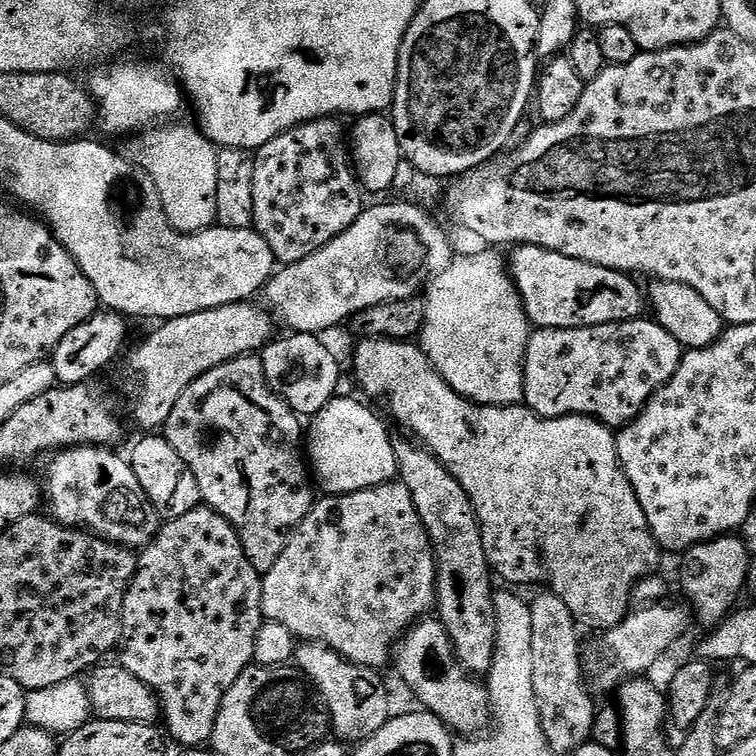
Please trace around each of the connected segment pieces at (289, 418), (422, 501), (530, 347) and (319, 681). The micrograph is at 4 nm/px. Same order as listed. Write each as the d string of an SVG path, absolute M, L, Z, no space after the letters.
M249 354L234 358L225 364L214 366L209 372L198 377L180 395L178 402L174 402L174 410L170 410L170 418L165 422L162 429L164 439L170 442L170 446L174 446L174 450L178 450L178 458L182 458L182 462L186 462L186 466L190 466L194 478L198 478L201 501L205 505L211 506L218 514L222 514L230 522L230 526L234 526L234 530L242 542L242 550L246 550L246 558L250 558L250 566L254 566L254 570L261 574L269 572L273 568L274 562L278 562L278 558L282 558L282 550L286 550L286 542L289 536L303 522L314 503L314 495L312 496L314 480L310 475L305 453L302 451L302 428L300 432L300 424L302 424L301 417L297 416L294 409L266 382L263 359L259 355Z
M407 435L392 436L394 458L397 460L396 475L401 484L410 490L410 498L414 498L414 506L418 510L418 518L422 518L422 526L426 526L428 537L432 543L432 552L436 555L436 606L438 618L448 631L452 643L452 651L456 653L458 662L469 674L487 674L494 658L494 638L496 637L496 619L494 618L494 573L488 566L486 550L482 546L482 530L478 522L478 514L472 505L472 499L462 490L462 482L450 474L450 470L435 454L421 446L415 439Z
M641 318L639 320L627 320L617 324L603 324L602 326L586 326L585 328L538 328L529 335L528 345L526 346L526 358L524 359L524 404L534 414L550 418L559 416L593 416L613 430L619 430L624 425L638 418L638 414L650 402L650 398L670 378L674 378L674 370L678 370L682 349L679 342L674 338L674 334L667 332L661 324L656 323L652 318Z
M311 642L297 643L294 664L324 699L332 719L331 731L335 739L341 742L366 741L382 730L382 726L386 726L393 715L394 709L388 701L388 688L377 669L350 662L346 657L339 656L333 648Z

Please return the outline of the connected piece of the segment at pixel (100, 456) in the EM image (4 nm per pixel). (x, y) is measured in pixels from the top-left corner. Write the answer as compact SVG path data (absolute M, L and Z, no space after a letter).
M81 446L57 451L48 464L48 477L42 480L51 519L68 528L83 528L103 540L143 549L160 530L162 518L149 504L127 459L108 446Z

